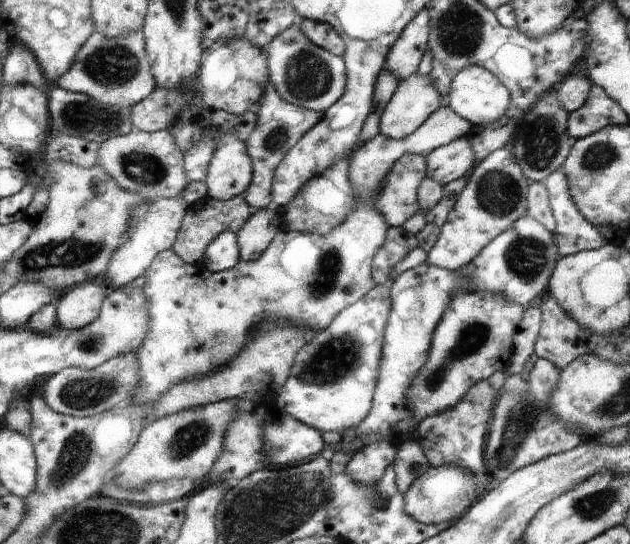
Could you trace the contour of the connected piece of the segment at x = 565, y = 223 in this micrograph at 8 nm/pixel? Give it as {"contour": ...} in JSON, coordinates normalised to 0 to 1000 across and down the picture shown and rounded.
{"contour":[[[892,311],[859,333],[868,346],[873,382],[883,406],[881,432],[895,471],[946,460],[967,447],[962,436],[917,386],[905,357],[905,338]]]}

